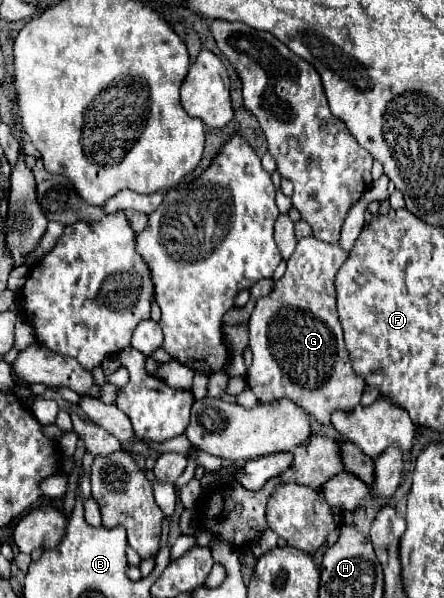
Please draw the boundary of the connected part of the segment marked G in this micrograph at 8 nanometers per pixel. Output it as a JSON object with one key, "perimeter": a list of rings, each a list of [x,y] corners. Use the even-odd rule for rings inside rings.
{"perimeter":[[[315,237],[301,239],[287,261],[285,275],[275,281],[269,295],[257,299],[247,325],[253,351],[253,365],[247,371],[251,391],[263,405],[289,399],[321,425],[331,423],[333,411],[349,411],[359,405],[365,391],[365,381],[349,365],[335,307],[333,279],[345,259],[347,251],[339,245],[325,245]]]}

